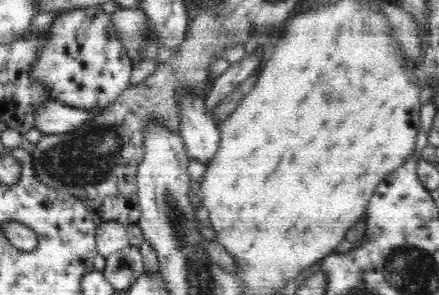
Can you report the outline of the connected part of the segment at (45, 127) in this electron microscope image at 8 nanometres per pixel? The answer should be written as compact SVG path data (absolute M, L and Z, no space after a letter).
M50 100L36 110L35 128L44 135L68 133L84 125L94 116L97 116L97 113L73 109L65 106L63 102Z

